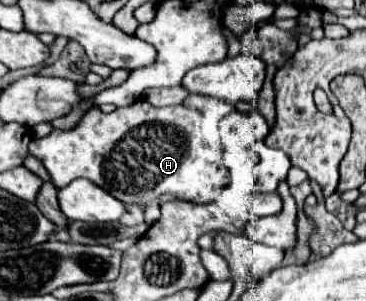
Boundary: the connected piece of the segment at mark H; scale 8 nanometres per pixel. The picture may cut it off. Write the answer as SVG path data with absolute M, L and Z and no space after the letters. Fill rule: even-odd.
M143 98L111 114L93 106L75 128L53 130L45 138L31 140L29 152L43 160L55 188L65 188L75 178L87 178L125 204L145 206L149 226L159 218L163 196L209 204L227 182L221 146L211 140L201 112L185 106L157 108Z

